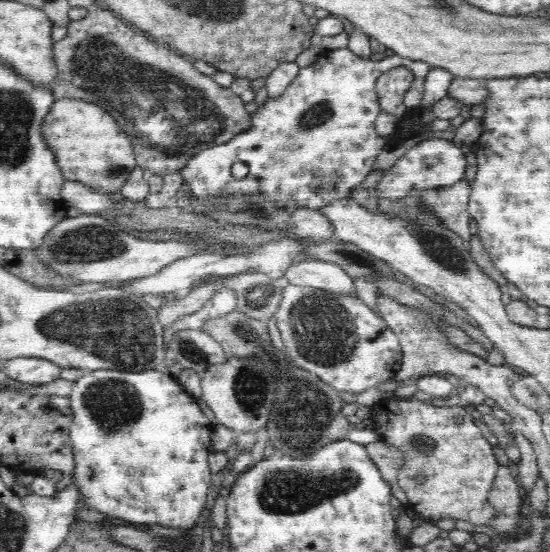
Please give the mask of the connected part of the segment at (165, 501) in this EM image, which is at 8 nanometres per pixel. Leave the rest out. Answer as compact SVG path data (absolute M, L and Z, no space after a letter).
M97 370L85 372L83 376L74 382L70 395L70 408L73 410L73 419L70 427L70 438L73 446L75 467L72 473L74 484L80 491L80 497L86 507L104 513L108 520L124 523L157 523L163 527L181 529L187 533L196 531L206 515L207 495L211 483L211 471L209 470L209 454L213 452L211 446L211 425L206 421L203 411L197 399L187 394L179 386L176 379L171 379L169 374L159 371L143 371L143 373L123 373L121 371Z

